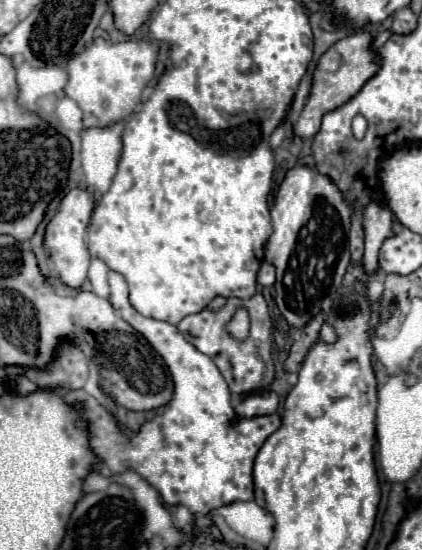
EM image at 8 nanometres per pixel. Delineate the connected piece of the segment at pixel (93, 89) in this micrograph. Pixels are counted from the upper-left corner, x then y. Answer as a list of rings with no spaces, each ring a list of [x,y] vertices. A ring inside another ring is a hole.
[[[102,38],[94,40],[82,54],[76,54],[68,66],[68,84],[64,96],[72,98],[84,112],[84,128],[104,128],[104,124],[116,124],[116,120],[126,120],[136,104],[146,84],[154,76],[154,64],[158,56],[158,46],[150,42],[122,42],[110,44]]]

